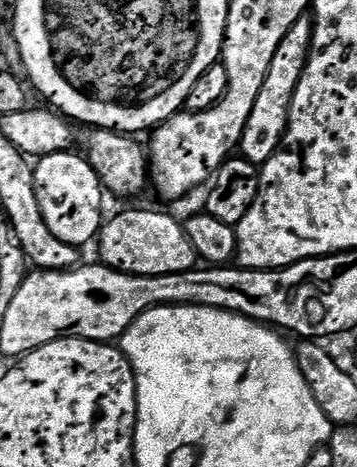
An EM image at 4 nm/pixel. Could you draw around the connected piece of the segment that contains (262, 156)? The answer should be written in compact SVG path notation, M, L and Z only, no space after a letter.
M306 16L291 24L291 32L283 36L283 41L271 59L271 68L267 68L267 80L263 80L263 88L255 100L255 108L251 108L251 117L247 120L247 128L243 128L239 147L240 157L246 158L258 168L271 160L271 156L275 156L281 141L285 139L295 88L299 88L299 80L303 80L303 72L309 63L309 49L312 47L313 19Z

